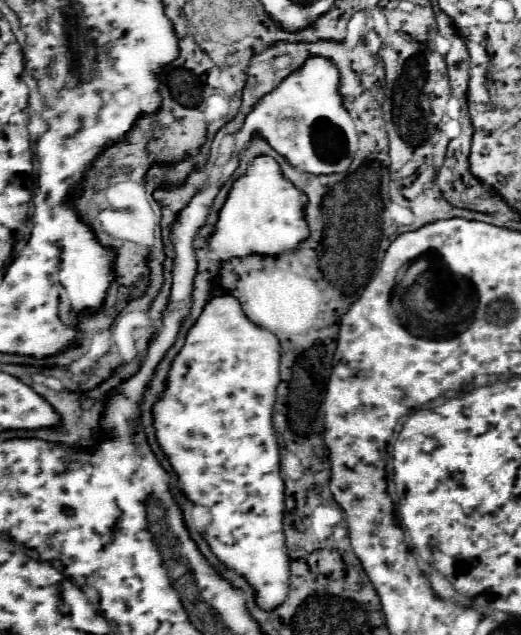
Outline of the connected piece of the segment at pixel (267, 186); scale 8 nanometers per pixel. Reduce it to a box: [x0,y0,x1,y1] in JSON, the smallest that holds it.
[209,156,309,260]

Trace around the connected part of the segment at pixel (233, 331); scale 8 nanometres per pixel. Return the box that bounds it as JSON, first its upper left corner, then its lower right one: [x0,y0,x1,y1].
[153,288,289,608]

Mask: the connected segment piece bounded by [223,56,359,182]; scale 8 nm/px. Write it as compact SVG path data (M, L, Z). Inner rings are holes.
M311 56L305 66L291 76L287 76L271 94L267 94L259 106L245 118L243 128L235 134L237 156L233 156L225 168L223 178L229 182L239 166L239 152L255 136L265 140L279 156L283 156L293 168L313 174L331 176L343 174L351 168L357 152L357 130L349 118L341 96L337 94L339 74L337 68L327 58Z

